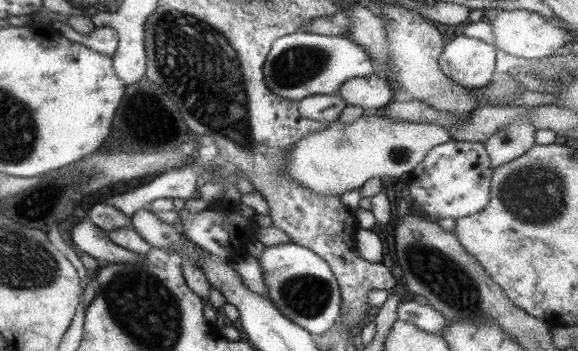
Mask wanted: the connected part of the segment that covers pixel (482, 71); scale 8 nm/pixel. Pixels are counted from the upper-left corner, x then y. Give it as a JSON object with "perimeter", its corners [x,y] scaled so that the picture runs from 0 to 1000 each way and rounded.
{"perimeter":[[[806,100],[785,105],[763,140],[758,194],[804,251],[834,251],[853,228],[855,128]]]}

